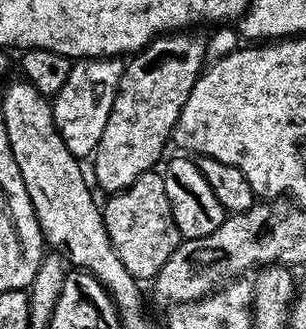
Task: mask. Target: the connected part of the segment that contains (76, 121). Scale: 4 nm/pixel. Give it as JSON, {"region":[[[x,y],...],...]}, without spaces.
{"region":[[[116,57],[75,60],[68,71],[64,87],[60,87],[60,91],[52,98],[54,126],[58,128],[60,139],[64,139],[64,147],[68,147],[74,157],[86,159],[93,154],[108,122],[109,112],[112,111],[123,66],[123,62]]]}

